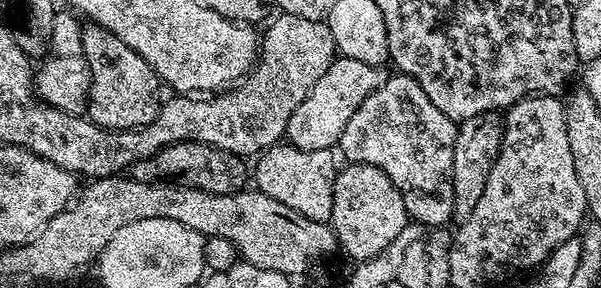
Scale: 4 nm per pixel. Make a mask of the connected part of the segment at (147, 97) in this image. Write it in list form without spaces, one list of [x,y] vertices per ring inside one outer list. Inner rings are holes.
[[[85,26],[81,45],[83,47],[82,59],[87,66],[88,77],[91,80],[86,110],[91,126],[104,133],[109,133],[108,131],[139,132],[141,130],[140,119],[116,119],[116,115],[112,115],[112,111],[116,111],[116,103],[112,103],[112,95],[128,95],[128,91],[132,91],[132,95],[140,95],[140,103],[148,107],[148,111],[144,111],[144,115],[148,115],[148,119],[144,119],[144,129],[151,128],[162,106],[161,100],[156,100],[158,80],[155,71],[147,63],[133,58],[129,54],[128,47],[122,41],[118,41],[118,37],[111,35],[105,27]],[[128,79],[132,79],[136,87],[128,87]],[[140,79],[144,79],[144,87],[140,87]]]

